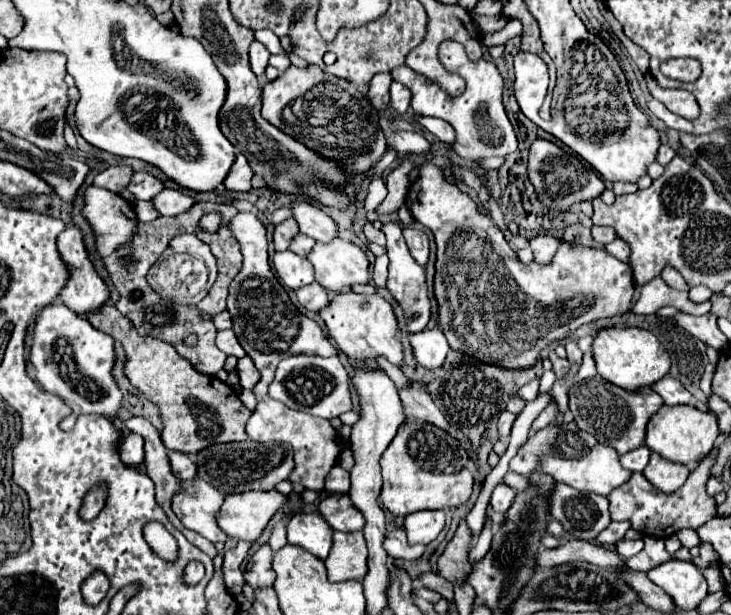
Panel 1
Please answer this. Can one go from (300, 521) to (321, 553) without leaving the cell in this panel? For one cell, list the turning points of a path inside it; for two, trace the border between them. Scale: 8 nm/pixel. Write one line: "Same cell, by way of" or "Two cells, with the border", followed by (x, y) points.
Same cell, by way of (311, 535)

